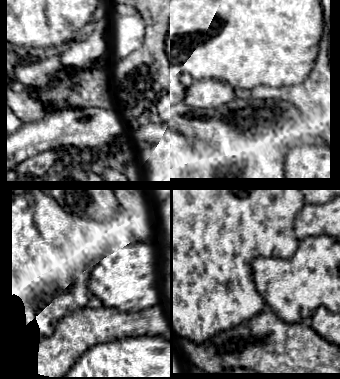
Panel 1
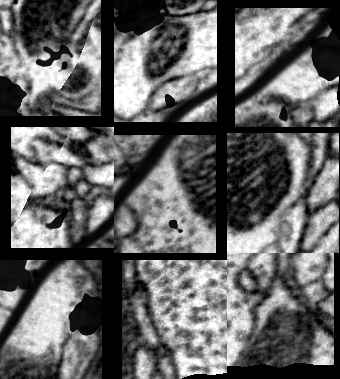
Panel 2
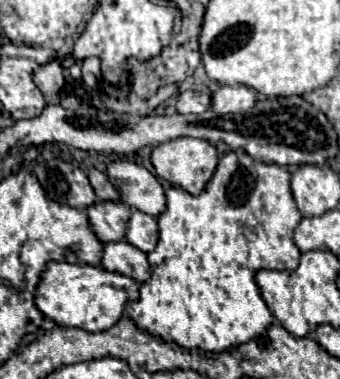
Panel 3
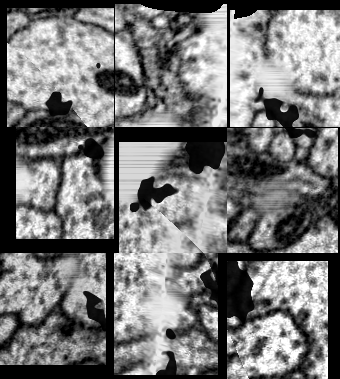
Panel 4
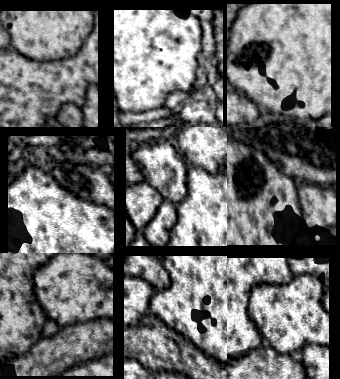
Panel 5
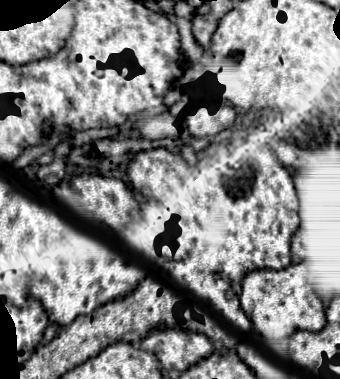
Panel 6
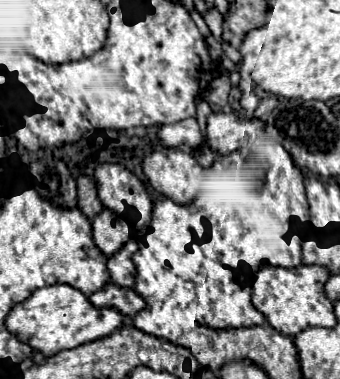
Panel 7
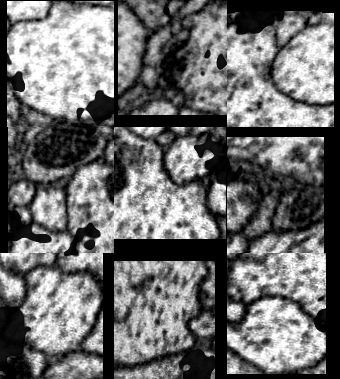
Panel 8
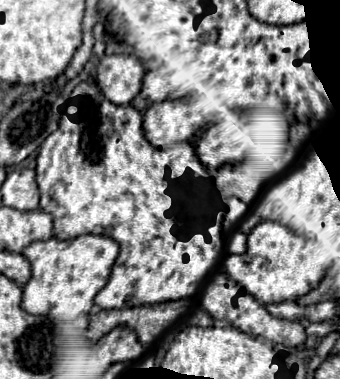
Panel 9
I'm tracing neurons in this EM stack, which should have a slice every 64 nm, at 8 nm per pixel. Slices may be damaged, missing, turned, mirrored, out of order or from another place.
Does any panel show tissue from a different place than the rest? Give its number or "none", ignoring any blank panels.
2

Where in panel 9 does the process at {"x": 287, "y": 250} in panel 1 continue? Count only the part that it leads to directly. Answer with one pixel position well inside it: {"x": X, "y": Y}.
{"x": 101, "y": 176}

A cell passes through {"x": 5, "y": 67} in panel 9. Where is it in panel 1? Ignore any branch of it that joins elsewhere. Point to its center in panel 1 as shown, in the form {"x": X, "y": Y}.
{"x": 250, "y": 23}

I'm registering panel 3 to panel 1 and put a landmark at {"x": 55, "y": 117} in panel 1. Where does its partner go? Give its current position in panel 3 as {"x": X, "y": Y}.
{"x": 49, "y": 112}

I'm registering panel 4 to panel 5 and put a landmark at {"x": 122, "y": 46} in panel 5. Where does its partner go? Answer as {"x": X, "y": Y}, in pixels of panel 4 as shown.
{"x": 241, "y": 76}

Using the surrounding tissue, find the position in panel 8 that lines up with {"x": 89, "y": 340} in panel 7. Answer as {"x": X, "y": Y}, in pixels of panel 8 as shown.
{"x": 234, "y": 352}

